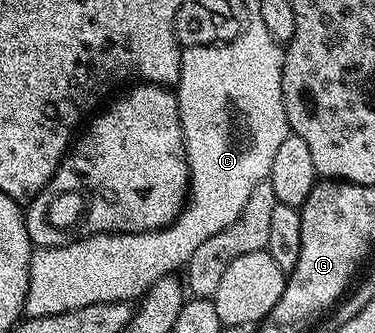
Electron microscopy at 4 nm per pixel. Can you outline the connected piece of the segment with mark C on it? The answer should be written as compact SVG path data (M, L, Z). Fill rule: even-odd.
M257 18L251 19L234 40L182 48L176 95L190 171L190 187L182 213L167 228L153 232L100 232L71 239L59 248L35 247L30 254L30 281L24 309L27 317L64 314L96 302L137 301L145 297L157 280L185 269L188 258L207 238L228 230L240 218L240 210L244 210L253 188L268 179L280 142L292 135L282 97L283 55L283 45L272 38L264 22Z

